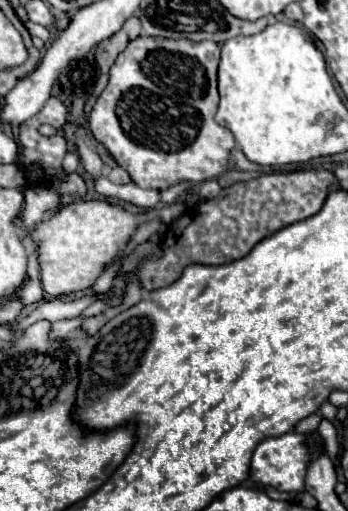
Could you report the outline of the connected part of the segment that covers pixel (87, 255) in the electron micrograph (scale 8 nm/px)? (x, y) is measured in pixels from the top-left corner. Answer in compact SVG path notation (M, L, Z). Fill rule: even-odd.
M78 199L72 205L62 207L54 217L44 219L34 231L32 239L40 249L40 269L42 269L42 285L48 297L60 297L70 293L86 291L94 285L94 281L102 275L108 263L126 247L130 237L136 233L138 225L144 221L160 219L168 223L168 219L178 219L186 211L184 203L174 203L170 207L150 209L146 213L134 213L126 207L112 205L106 199L100 201L84 201Z

